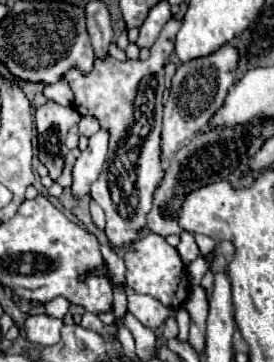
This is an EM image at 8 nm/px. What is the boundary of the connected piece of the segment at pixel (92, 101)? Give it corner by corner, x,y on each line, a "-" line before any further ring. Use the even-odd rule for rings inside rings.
171,18
155,44
151,46
151,56
147,60
125,60
119,62
113,56
105,56
103,60
95,58
93,70
89,74
79,72
79,68
71,68
65,78
69,80
69,86
75,92
75,110
81,116
95,116
103,128
111,130
111,140
109,140
109,154
103,164
101,176
91,184
89,196
105,210
107,216
107,226
105,234
107,240
113,248
125,250
131,246
135,240
139,240
139,232
145,228
145,218
147,212
151,210
151,202
155,196
155,188
159,188
159,180
163,180
163,162
161,162
161,114
163,114
163,90
165,90
165,58
173,52
175,48
175,34
179,32
183,20

